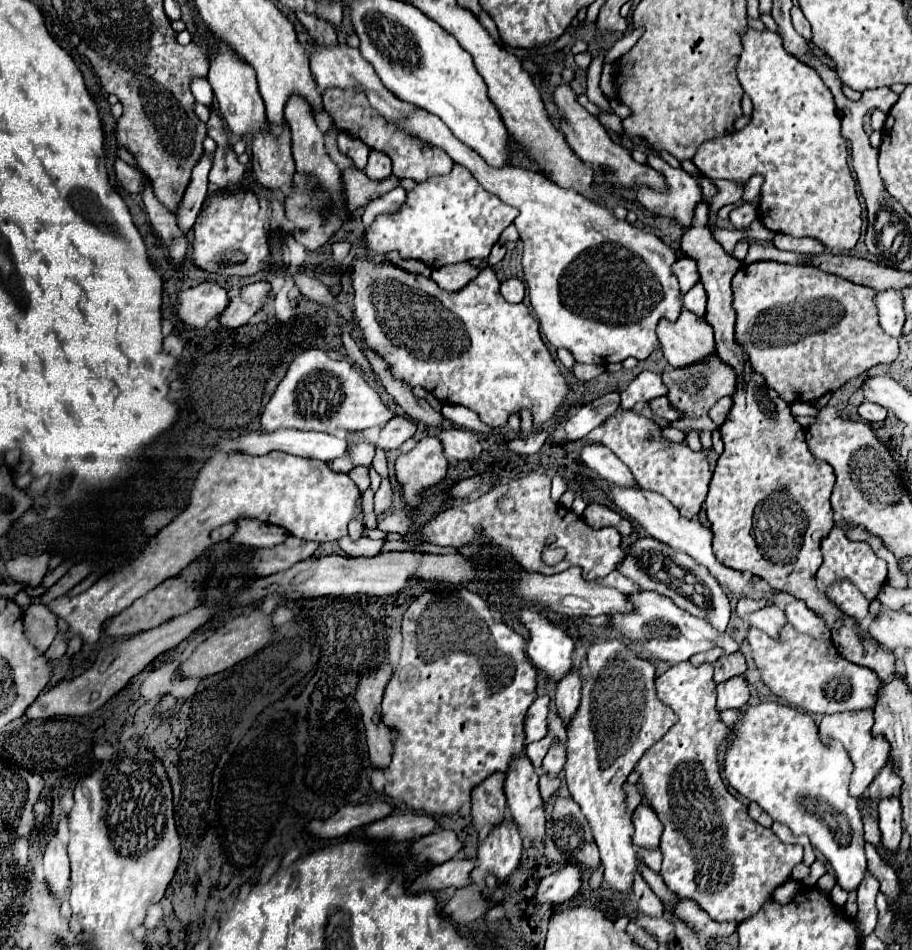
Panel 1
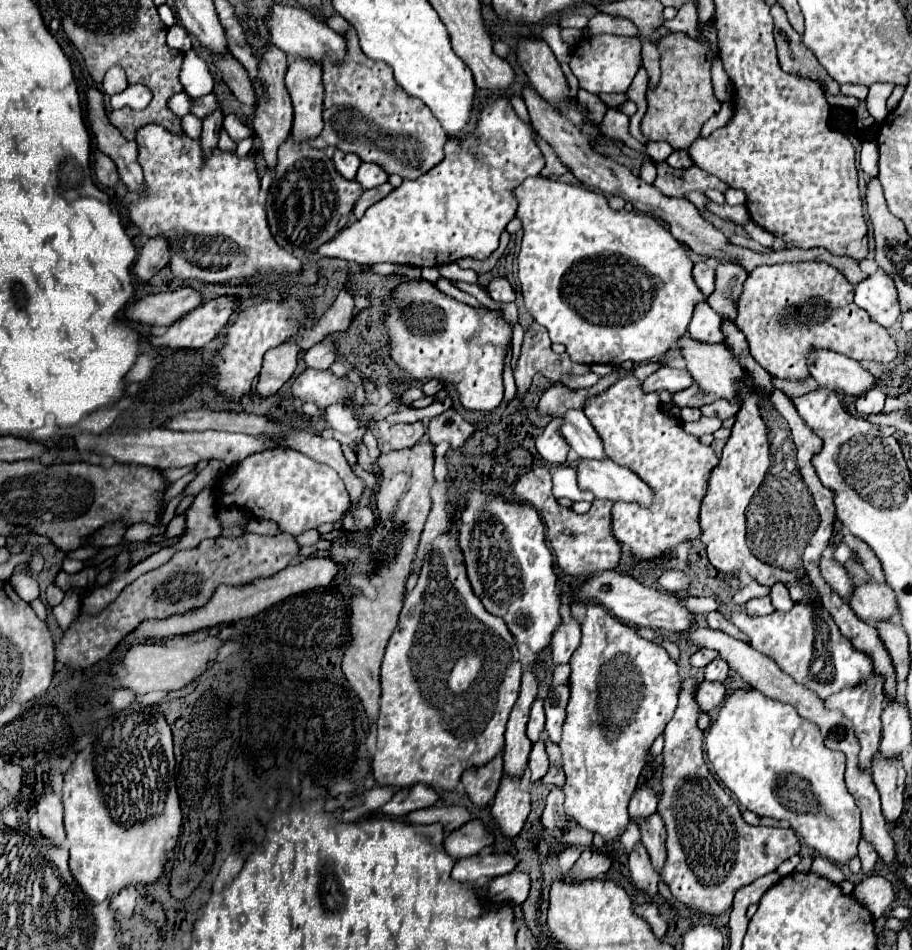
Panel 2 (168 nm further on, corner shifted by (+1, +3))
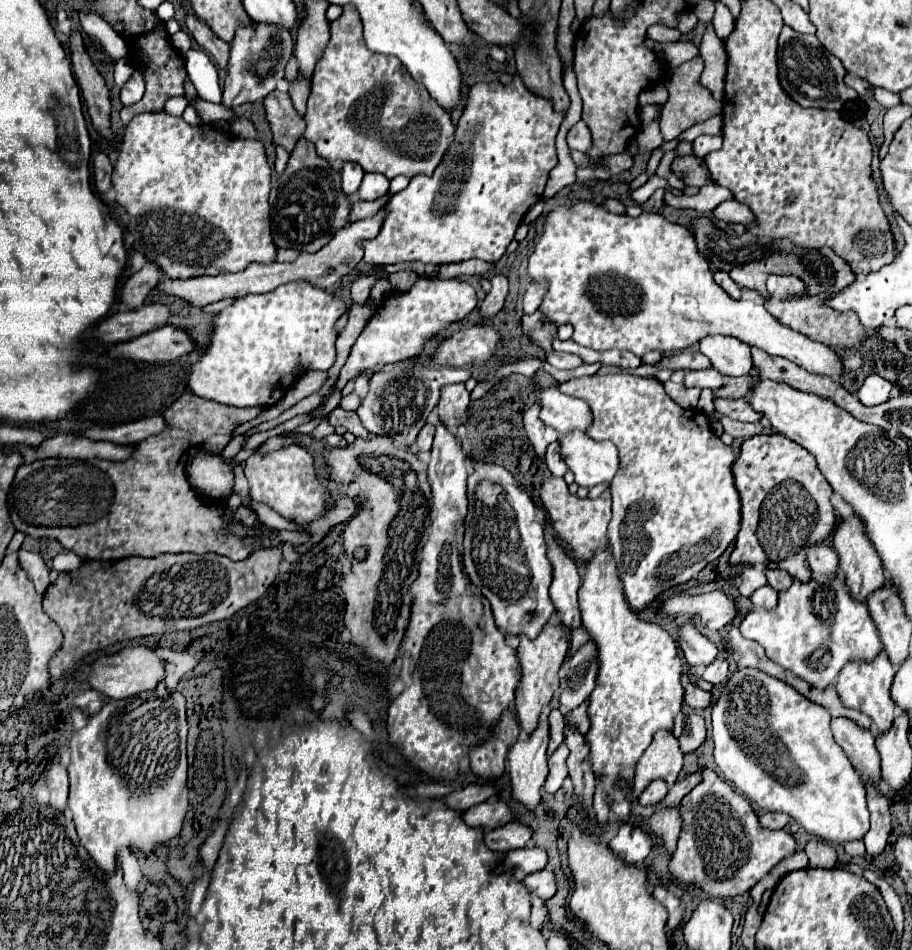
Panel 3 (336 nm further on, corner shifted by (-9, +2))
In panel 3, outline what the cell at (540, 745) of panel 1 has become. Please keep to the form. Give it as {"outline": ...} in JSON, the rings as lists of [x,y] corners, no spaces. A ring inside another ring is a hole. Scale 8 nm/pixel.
{"outline":[[[561,744],[549,758],[547,758],[547,766],[549,766],[549,776],[545,780],[545,792],[557,792],[563,784],[563,780],[567,778],[567,744]]]}

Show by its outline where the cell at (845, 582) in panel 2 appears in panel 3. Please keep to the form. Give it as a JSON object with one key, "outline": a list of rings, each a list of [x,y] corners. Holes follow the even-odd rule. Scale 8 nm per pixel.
{"outline":[[[815,546],[807,554],[807,564],[819,582],[827,582],[839,572],[839,556],[829,546]]]}

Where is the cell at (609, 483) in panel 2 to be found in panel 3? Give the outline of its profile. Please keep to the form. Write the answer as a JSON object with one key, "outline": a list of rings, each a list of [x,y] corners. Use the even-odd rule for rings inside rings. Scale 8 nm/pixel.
{"outline":[[[567,434],[559,442],[561,442],[563,460],[567,462],[569,470],[575,474],[575,482],[587,490],[597,484],[605,484],[605,482],[611,484],[615,474],[621,470],[619,452],[615,450],[615,446],[611,442],[595,442],[587,434]]]}

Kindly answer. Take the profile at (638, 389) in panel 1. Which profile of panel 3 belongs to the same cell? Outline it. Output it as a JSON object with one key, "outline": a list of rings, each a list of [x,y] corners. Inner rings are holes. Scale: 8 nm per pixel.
{"outline":[[[705,368],[705,370],[685,370],[685,378],[683,384],[687,388],[709,388],[709,390],[717,390],[719,386],[723,386],[721,374],[717,370]]]}

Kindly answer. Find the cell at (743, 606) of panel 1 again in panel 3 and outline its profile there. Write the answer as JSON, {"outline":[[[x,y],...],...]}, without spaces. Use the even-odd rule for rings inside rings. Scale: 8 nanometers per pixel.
{"outline":[[[747,566],[747,568],[743,570],[741,578],[743,578],[743,582],[741,582],[741,586],[739,586],[739,592],[741,592],[741,596],[745,596],[745,598],[749,598],[757,588],[769,584],[769,582],[767,582],[767,576],[765,576],[765,568],[761,568],[761,566]]]}

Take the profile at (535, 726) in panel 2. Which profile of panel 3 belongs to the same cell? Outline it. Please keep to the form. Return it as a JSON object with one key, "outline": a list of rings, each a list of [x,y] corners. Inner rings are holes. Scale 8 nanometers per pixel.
{"outline":[[[559,708],[551,710],[549,714],[549,748],[547,754],[553,754],[557,750],[557,746],[563,742],[563,726],[565,726],[565,718],[561,714]]]}

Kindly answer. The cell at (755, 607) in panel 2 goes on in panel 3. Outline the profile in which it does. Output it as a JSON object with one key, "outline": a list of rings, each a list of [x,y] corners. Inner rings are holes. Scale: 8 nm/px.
{"outline":[[[763,586],[763,588],[755,590],[755,594],[751,596],[751,602],[755,608],[771,610],[777,606],[777,598],[779,598],[779,594],[775,590],[771,590],[771,586]]]}

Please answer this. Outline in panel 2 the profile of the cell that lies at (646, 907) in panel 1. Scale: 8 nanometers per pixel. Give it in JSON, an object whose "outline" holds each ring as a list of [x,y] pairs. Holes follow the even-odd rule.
{"outline":[[[637,843],[633,847],[633,851],[629,853],[629,871],[631,871],[631,877],[637,885],[637,889],[643,889],[649,895],[657,893],[659,873],[653,869],[649,853],[643,843]]]}

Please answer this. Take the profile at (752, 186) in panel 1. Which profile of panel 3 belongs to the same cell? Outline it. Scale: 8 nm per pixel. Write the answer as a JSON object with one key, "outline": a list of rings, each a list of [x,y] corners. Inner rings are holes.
{"outline":[[[707,182],[705,186],[701,186],[697,196],[674,196],[671,188],[665,188],[665,202],[671,204],[673,208],[689,208],[695,210],[699,214],[711,212],[715,206],[719,206],[725,200],[731,200],[733,192],[715,184],[715,182]]]}

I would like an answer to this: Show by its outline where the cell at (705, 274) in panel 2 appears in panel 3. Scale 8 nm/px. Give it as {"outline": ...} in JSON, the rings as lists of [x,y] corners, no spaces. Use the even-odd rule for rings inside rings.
{"outline":[[[717,270],[715,272],[715,282],[731,296],[731,298],[741,298],[741,288],[729,278],[729,274],[725,270]]]}

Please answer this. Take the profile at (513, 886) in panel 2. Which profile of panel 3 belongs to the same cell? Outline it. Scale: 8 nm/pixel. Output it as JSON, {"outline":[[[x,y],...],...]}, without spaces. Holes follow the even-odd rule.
{"outline":[[[539,870],[539,872],[535,872],[535,874],[527,874],[527,876],[523,878],[523,884],[527,886],[529,892],[537,894],[537,896],[543,898],[543,900],[551,898],[551,896],[555,894],[555,890],[557,890],[557,886],[555,886],[555,876],[553,876],[551,870]]]}

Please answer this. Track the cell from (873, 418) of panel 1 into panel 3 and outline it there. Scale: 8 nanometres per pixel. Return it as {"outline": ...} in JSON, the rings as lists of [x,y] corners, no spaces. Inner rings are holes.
{"outline":[[[873,374],[873,376],[867,376],[863,386],[859,388],[857,392],[857,398],[865,404],[865,406],[879,406],[883,402],[889,400],[889,394],[891,394],[891,388],[893,384],[887,382],[885,378]]]}

